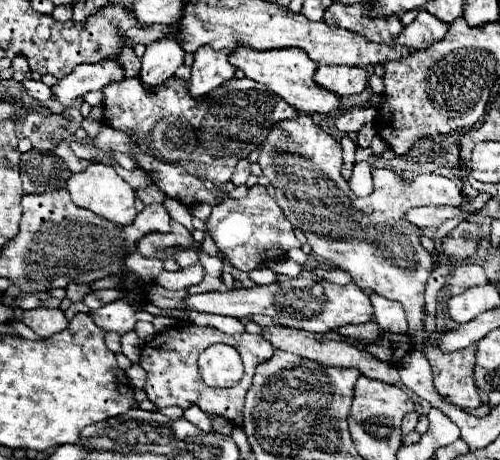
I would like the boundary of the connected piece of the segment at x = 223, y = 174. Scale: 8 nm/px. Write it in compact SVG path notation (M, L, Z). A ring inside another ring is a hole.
M139 76L113 82L103 90L105 122L117 130L135 132L137 144L143 148L141 152L169 164L179 164L195 178L219 186L231 180L237 160L255 150L267 138L273 124L299 116L293 106L251 78L233 78L203 98L191 98L187 86L187 80L175 76L159 88L143 88Z

